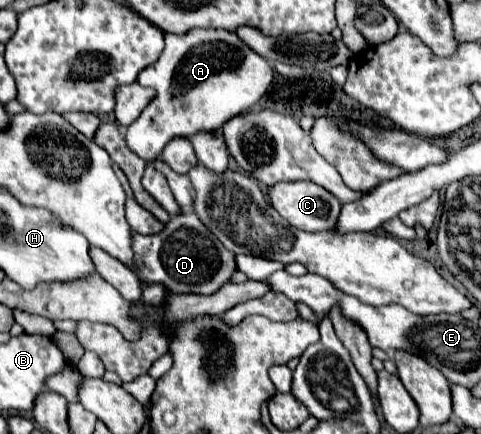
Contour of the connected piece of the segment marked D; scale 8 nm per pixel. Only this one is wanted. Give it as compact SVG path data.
M178 212L156 236L134 234L132 248L136 252L136 260L140 260L140 272L136 272L136 276L148 284L158 282L172 294L218 292L238 270L234 254L228 252L216 236L212 236L196 212Z

